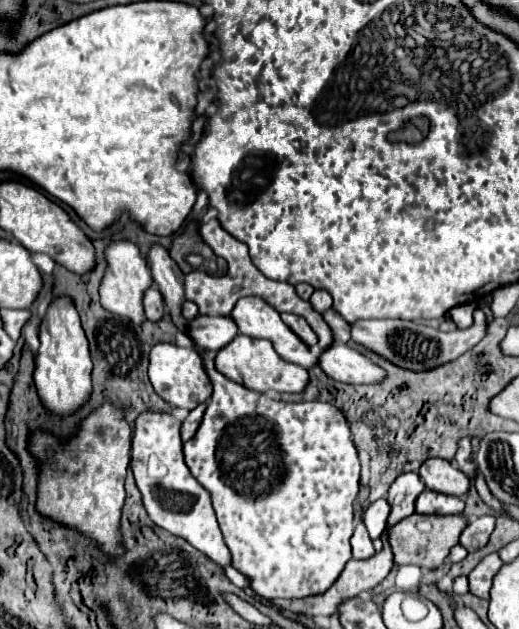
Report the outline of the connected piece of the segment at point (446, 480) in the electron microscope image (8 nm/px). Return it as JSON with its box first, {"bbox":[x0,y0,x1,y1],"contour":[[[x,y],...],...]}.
{"bbox":[419,459,471,497],"contour":[[[427,459],[421,465],[419,475],[421,475],[423,483],[427,485],[427,489],[445,493],[445,495],[461,497],[471,487],[471,479],[465,477],[465,473],[461,473],[457,467],[453,467],[445,459]]]}

